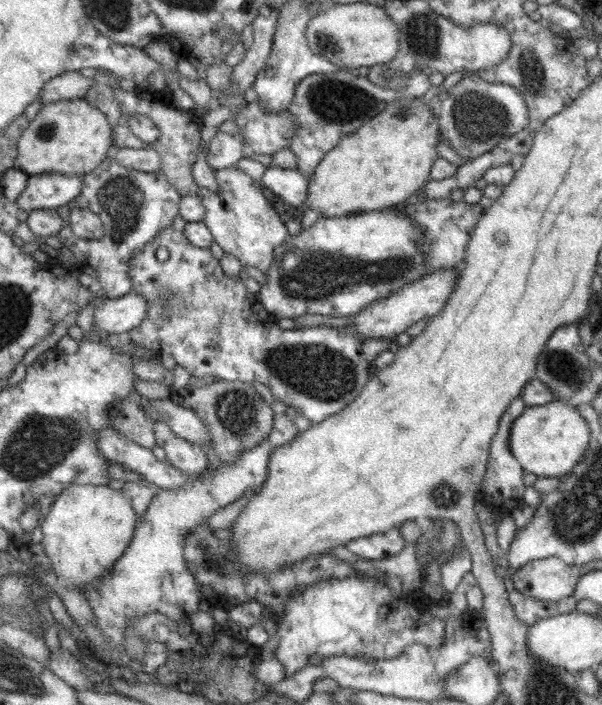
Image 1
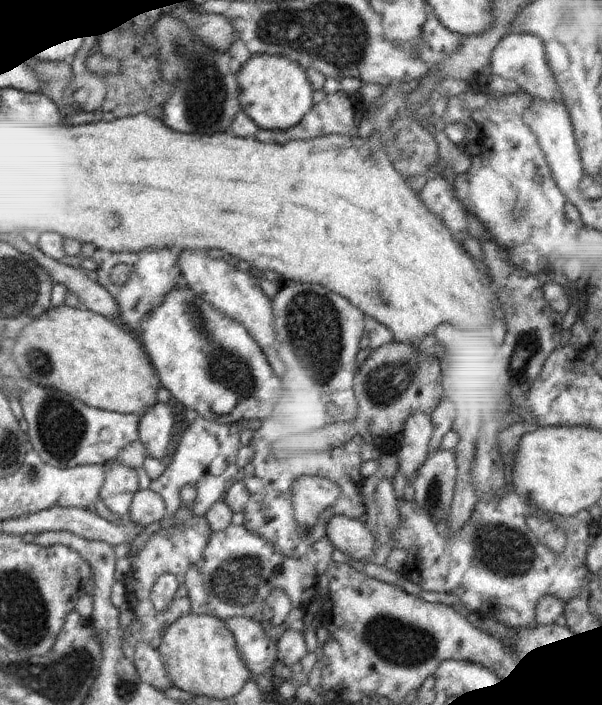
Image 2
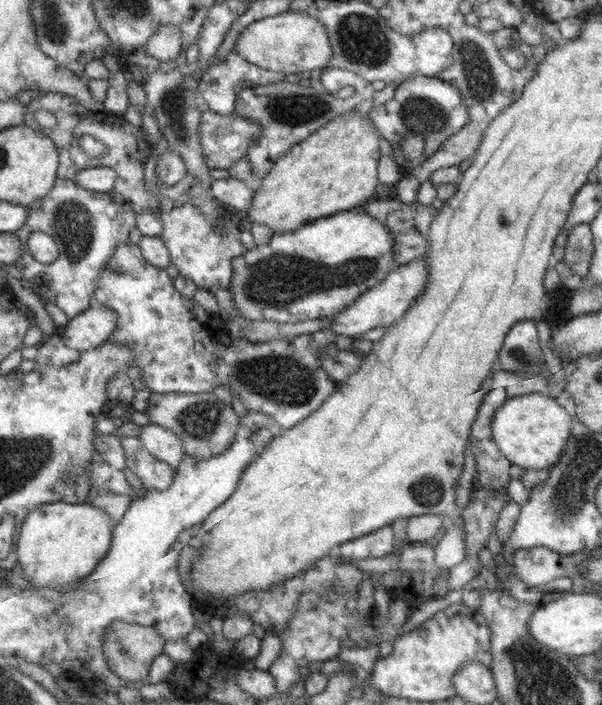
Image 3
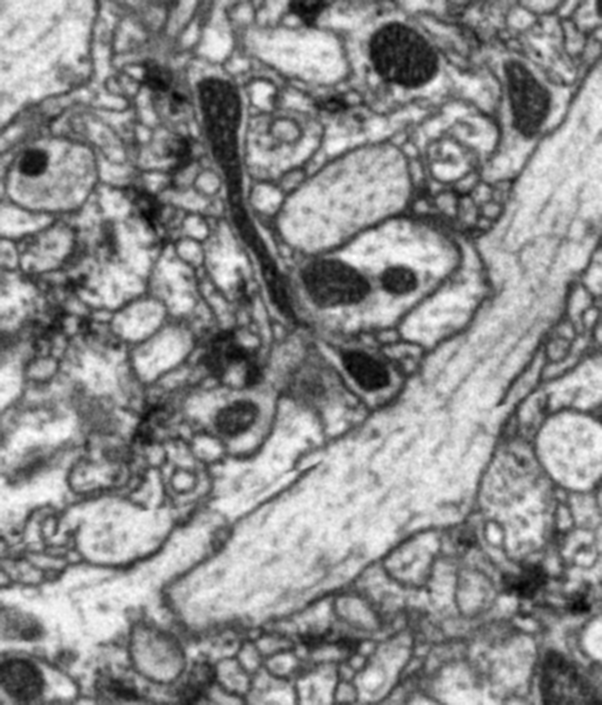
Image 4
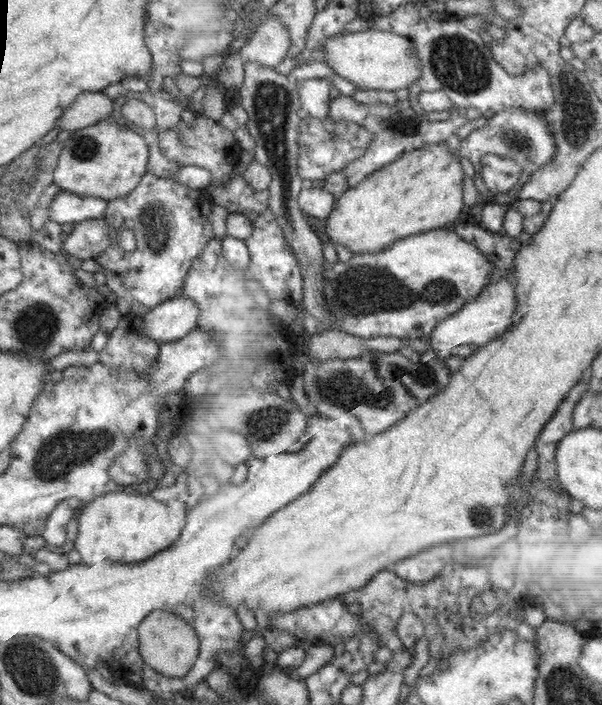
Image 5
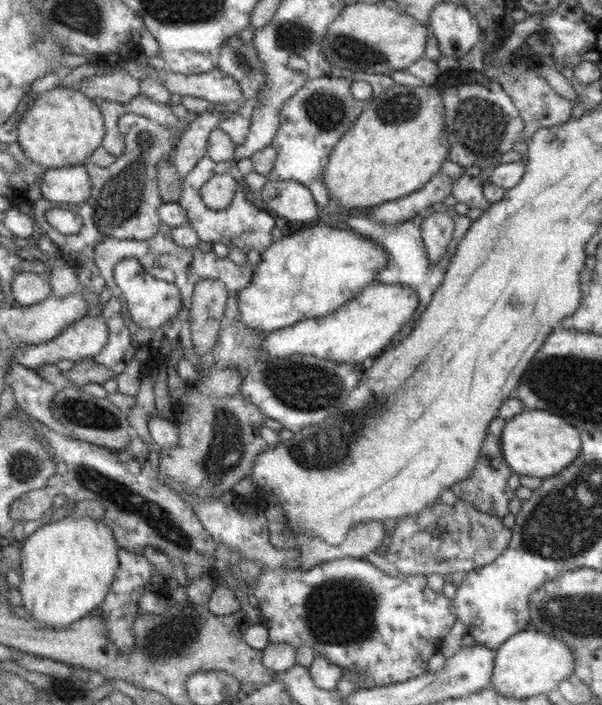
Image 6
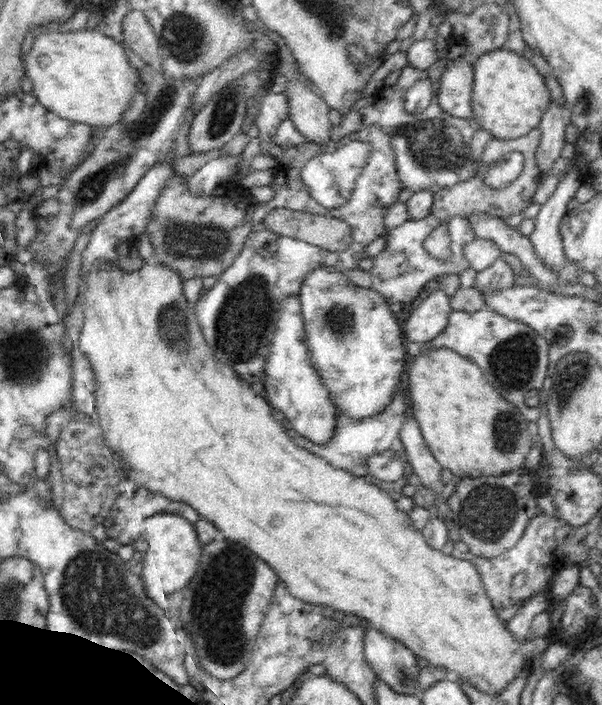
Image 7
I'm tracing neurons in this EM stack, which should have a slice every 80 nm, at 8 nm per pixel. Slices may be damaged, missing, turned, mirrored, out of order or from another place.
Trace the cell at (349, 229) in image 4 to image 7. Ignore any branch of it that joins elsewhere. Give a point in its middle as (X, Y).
(470, 429)

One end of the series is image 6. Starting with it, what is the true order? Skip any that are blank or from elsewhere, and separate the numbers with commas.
6, 7, 2, 1, 3, 5, 4

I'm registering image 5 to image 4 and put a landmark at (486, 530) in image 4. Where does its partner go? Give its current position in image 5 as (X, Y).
(503, 543)

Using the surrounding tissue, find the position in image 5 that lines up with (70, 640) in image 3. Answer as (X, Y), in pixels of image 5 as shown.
(114, 629)

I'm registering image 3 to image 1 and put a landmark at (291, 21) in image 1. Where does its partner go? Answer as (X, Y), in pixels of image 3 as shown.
(234, 32)

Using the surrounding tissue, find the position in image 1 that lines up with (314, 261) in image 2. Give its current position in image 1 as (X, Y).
(378, 403)

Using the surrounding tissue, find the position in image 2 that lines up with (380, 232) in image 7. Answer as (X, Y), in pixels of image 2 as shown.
(242, 475)

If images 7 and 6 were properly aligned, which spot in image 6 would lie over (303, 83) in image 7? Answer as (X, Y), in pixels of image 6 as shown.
(62, 339)

